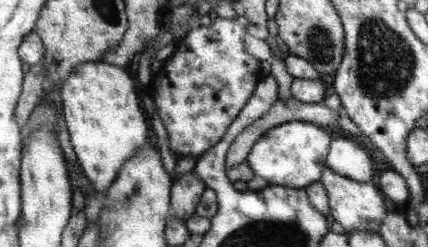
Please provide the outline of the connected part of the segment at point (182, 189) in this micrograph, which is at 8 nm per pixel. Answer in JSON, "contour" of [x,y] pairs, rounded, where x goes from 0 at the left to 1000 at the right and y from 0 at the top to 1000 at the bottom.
{"contour":[[[451,692],[418,704],[402,757],[407,874],[432,899],[437,883],[456,866],[456,838],[479,765],[479,745],[465,729],[465,717],[456,717]]]}

